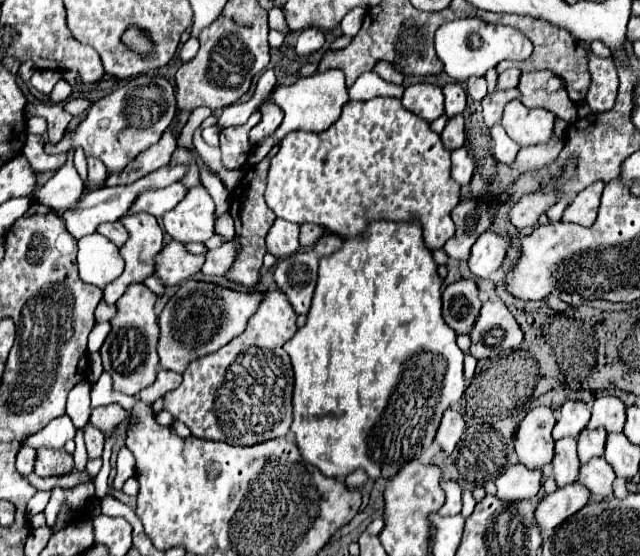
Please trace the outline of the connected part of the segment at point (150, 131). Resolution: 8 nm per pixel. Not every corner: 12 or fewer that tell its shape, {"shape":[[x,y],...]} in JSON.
{"shape":[[136,75],[94,101],[72,145],[122,171],[176,117],[174,87]]}

